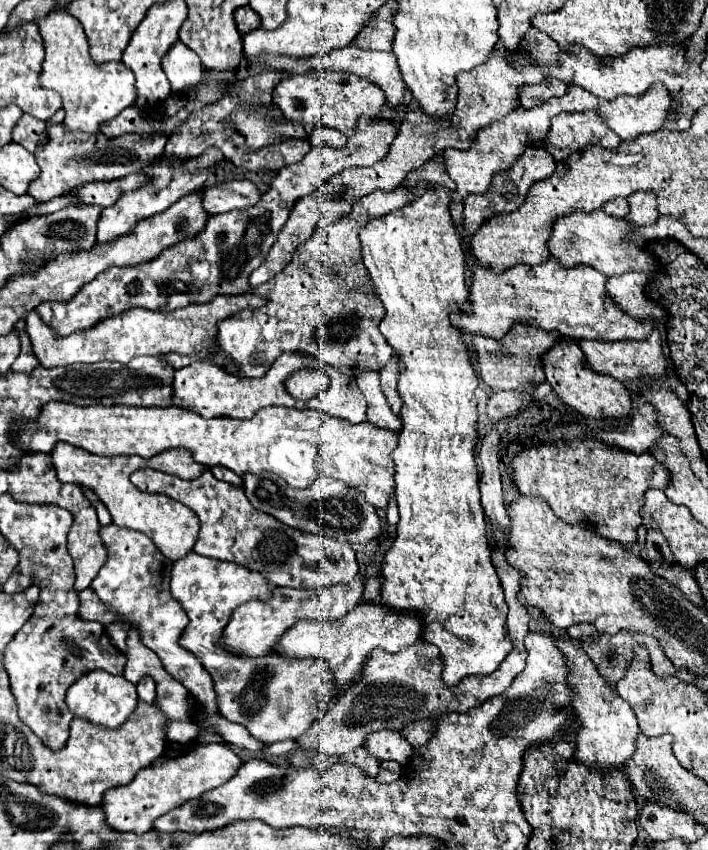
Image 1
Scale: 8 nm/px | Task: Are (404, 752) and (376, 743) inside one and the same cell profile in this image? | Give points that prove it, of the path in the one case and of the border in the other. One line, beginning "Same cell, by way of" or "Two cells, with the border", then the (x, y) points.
Same cell, by way of (386, 743)

